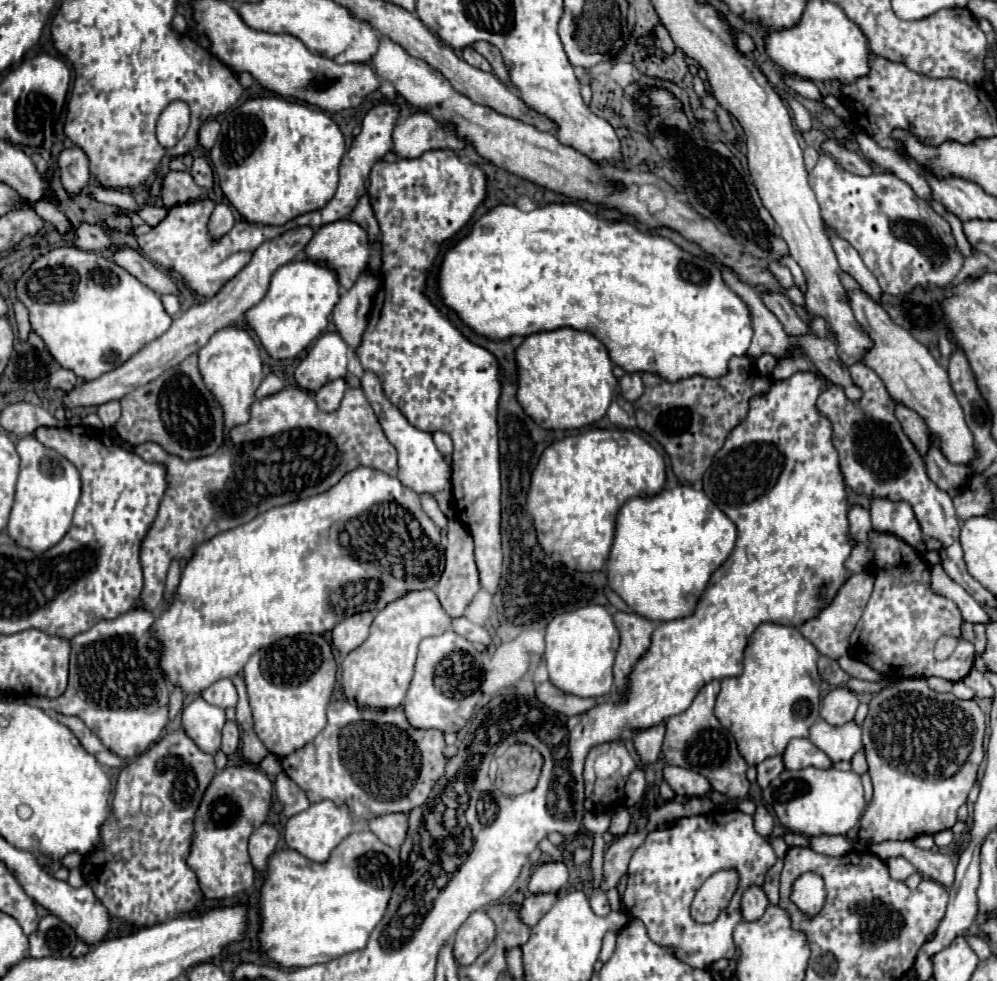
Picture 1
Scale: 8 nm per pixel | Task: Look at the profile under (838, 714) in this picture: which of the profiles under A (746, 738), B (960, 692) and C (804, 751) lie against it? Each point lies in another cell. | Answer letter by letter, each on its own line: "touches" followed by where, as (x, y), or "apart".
A: touches (820, 706)
B: apart
C: apart

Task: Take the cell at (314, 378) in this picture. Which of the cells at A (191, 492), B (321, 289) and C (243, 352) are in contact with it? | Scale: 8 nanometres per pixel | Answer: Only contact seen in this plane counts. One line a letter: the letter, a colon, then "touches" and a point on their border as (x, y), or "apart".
A: touches (301, 388)
B: touches (312, 343)
C: apart

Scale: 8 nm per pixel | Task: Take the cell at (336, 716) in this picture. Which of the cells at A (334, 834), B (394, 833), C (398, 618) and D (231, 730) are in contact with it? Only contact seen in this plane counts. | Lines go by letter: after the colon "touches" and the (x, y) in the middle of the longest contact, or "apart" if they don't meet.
A: touches (338, 804)
B: touches (387, 813)
C: touches (372, 708)
D: apart

